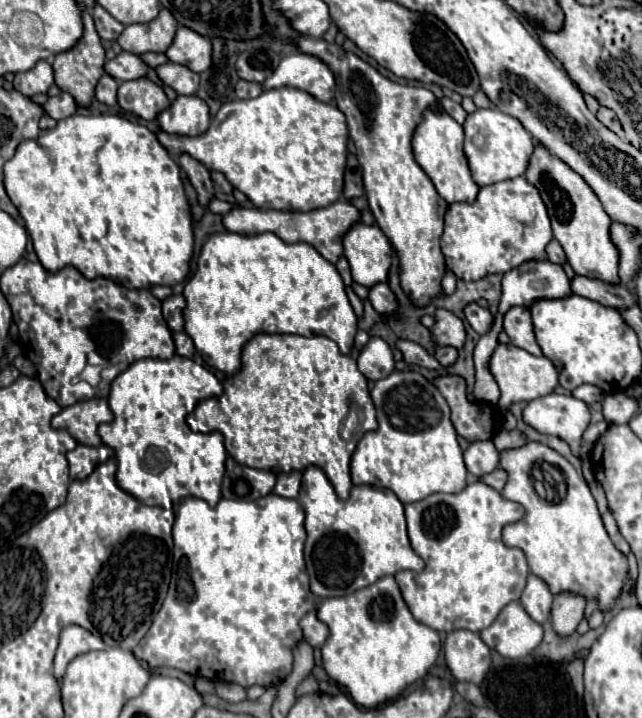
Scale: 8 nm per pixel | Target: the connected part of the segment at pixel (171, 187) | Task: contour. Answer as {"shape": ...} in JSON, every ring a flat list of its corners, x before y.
{"shape":[[74,114,66,120,60,120,56,128,42,130,36,138,24,140,16,154,4,164,4,186,6,194,10,196,12,204,18,208,20,216,24,218,26,230,30,234,30,240,34,244,34,252,48,272,58,272,60,268,72,266,76,268,84,278,92,280,96,276,108,276,108,278,120,278,120,284,124,288,146,288,150,284,176,284,182,282,190,270,190,258,192,258,192,246,194,246,194,234,192,234,192,214,190,204,184,194,184,184,180,176,180,166,176,160,168,154,168,150,156,140,156,134,150,132,142,124,134,124,122,116,84,116]]}

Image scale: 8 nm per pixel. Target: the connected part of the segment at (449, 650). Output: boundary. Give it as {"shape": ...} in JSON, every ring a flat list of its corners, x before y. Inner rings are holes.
{"shape":[[454,630,444,642,446,664,456,680,482,684,490,668,490,648,480,640,476,632]]}

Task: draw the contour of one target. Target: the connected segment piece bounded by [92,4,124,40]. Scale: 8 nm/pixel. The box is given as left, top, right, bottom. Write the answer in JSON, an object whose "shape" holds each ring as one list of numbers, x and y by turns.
{"shape":[[94,4,92,18,102,40,116,40,118,34,124,30,124,26,116,18,112,18,100,4]]}

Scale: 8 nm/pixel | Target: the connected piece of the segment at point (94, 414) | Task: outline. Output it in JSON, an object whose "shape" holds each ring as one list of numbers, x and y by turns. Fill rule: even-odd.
{"shape":[[92,398,62,408,52,418,52,428,64,428,78,444,100,446,102,440,98,436,98,424,110,420,112,420,112,410,108,406,108,400]]}

